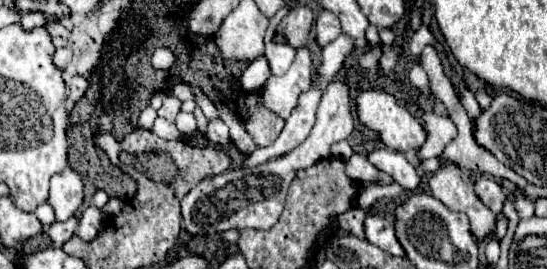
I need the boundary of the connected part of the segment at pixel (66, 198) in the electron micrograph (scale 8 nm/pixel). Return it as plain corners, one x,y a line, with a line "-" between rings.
66,167
64,171
52,175
48,203
54,207
58,221
70,219
78,211
82,201
84,201
84,181
78,171

